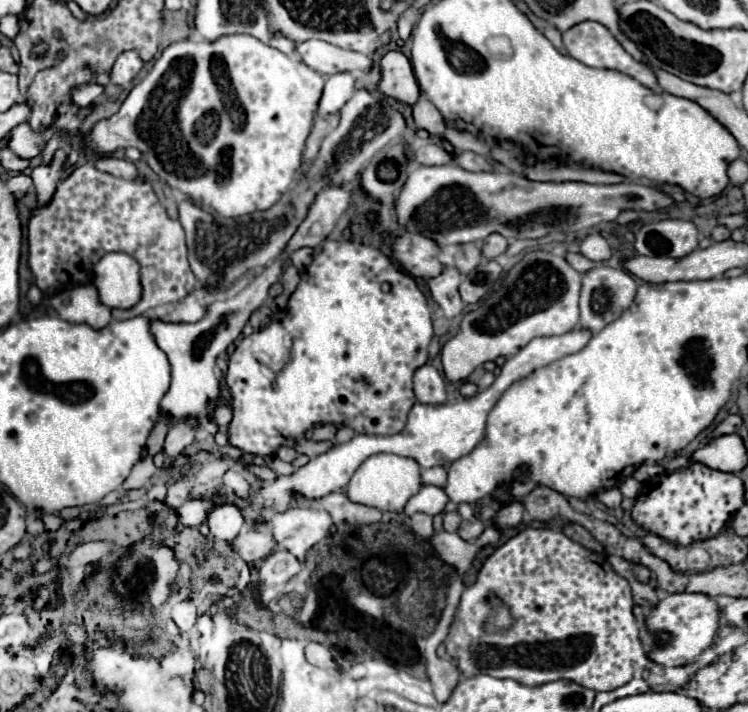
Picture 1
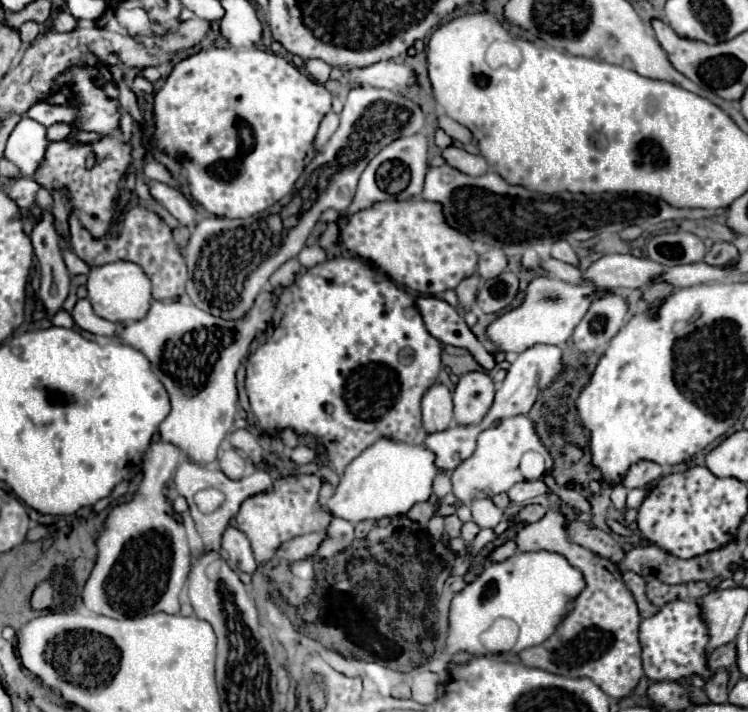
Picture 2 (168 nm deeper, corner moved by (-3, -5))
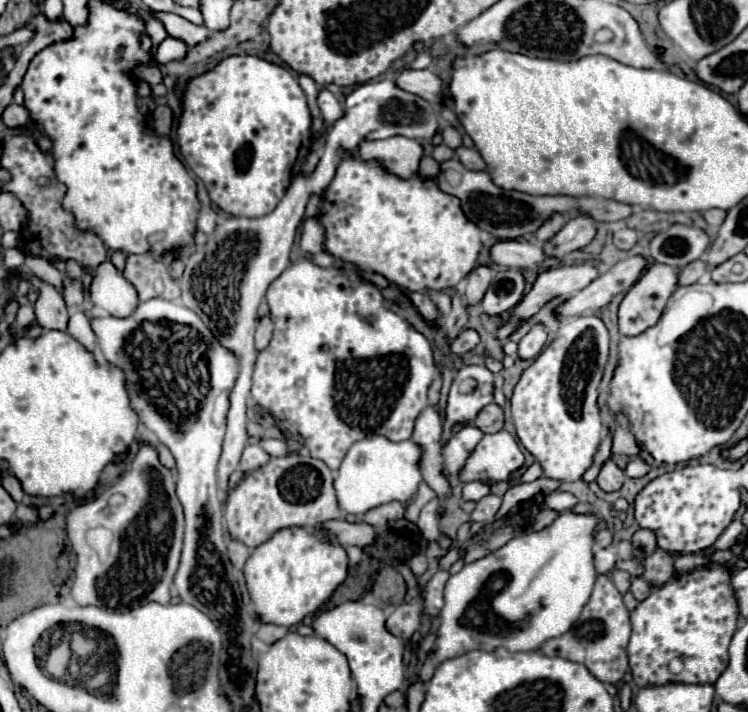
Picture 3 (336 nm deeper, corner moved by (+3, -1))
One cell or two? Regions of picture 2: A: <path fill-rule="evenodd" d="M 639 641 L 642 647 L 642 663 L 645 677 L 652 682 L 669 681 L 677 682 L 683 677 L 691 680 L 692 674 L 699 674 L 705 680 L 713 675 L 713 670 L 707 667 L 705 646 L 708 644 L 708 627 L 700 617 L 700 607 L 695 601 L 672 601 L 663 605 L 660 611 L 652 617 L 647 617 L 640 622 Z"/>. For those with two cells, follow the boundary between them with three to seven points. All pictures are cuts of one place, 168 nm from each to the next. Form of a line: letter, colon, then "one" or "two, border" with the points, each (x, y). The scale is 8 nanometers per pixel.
A: one

